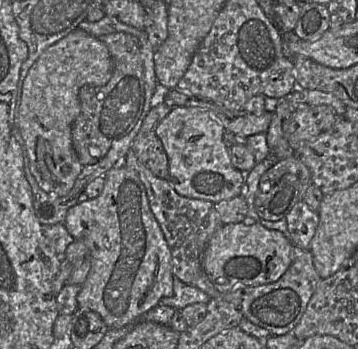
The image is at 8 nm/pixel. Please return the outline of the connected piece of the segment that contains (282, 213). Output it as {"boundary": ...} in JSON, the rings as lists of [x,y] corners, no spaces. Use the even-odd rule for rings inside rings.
{"boundary":[[[296,154],[279,160],[261,176],[255,199],[257,214],[268,221],[285,218],[312,183],[309,168]]]}

